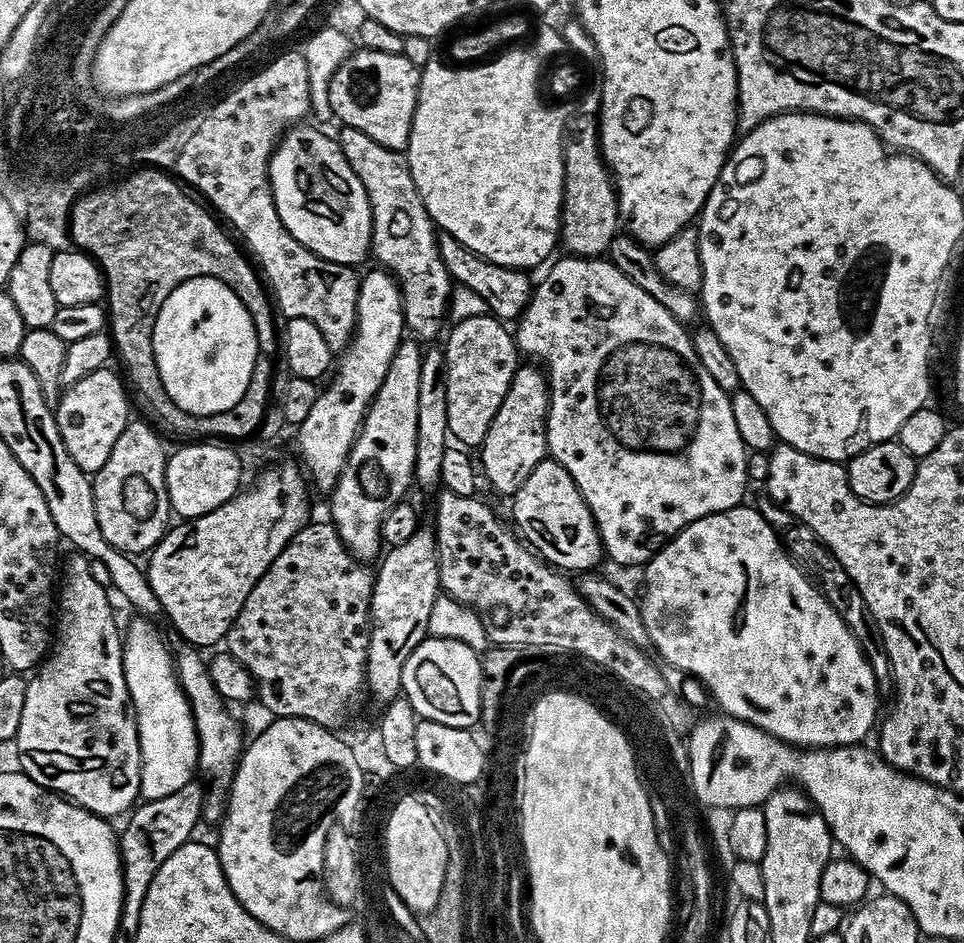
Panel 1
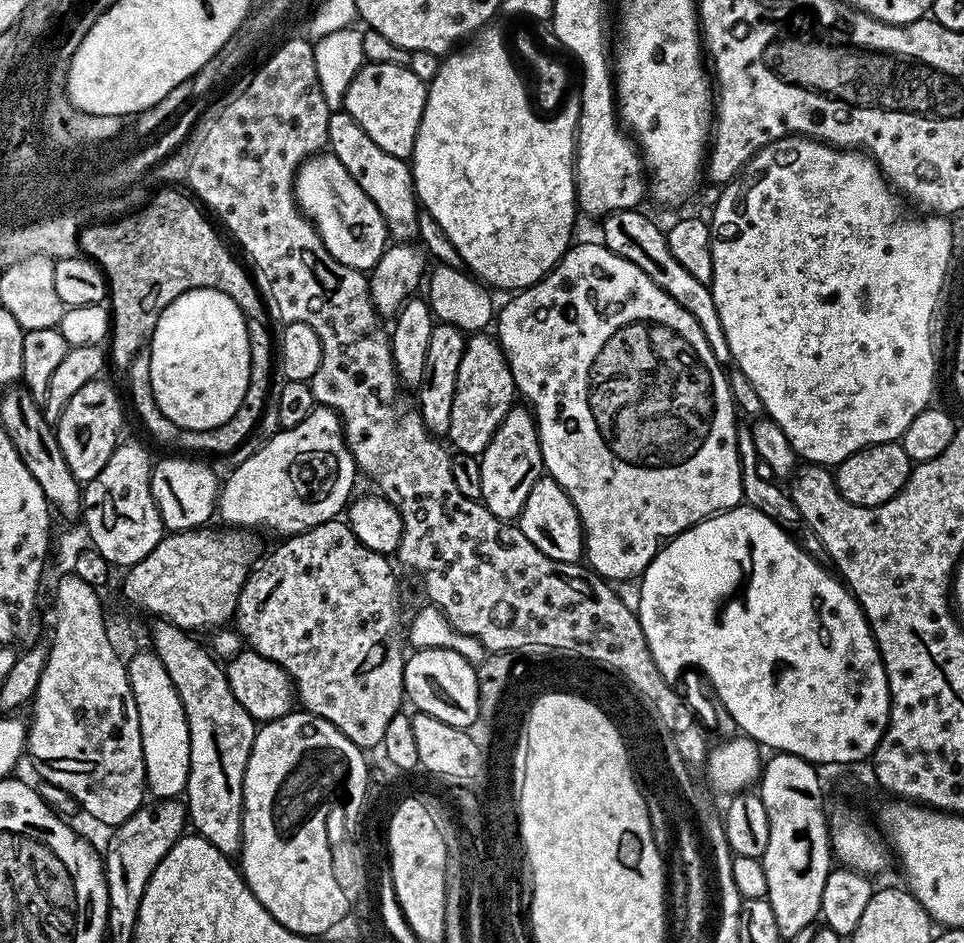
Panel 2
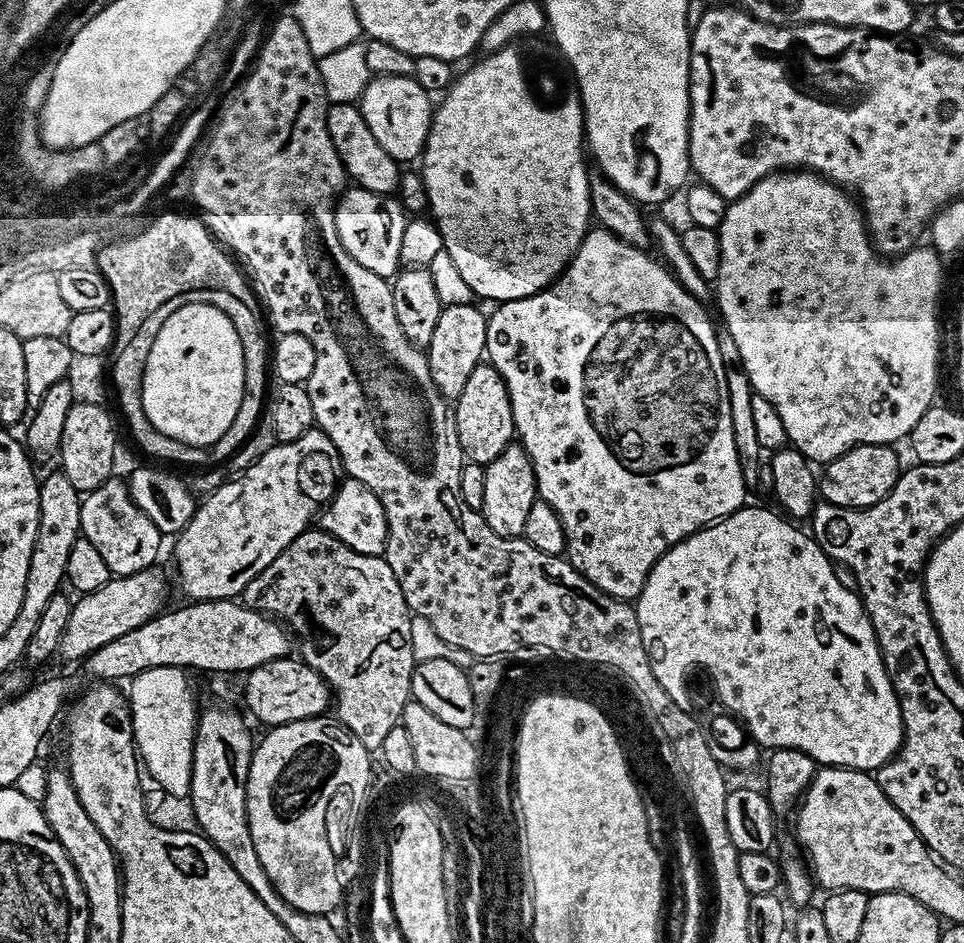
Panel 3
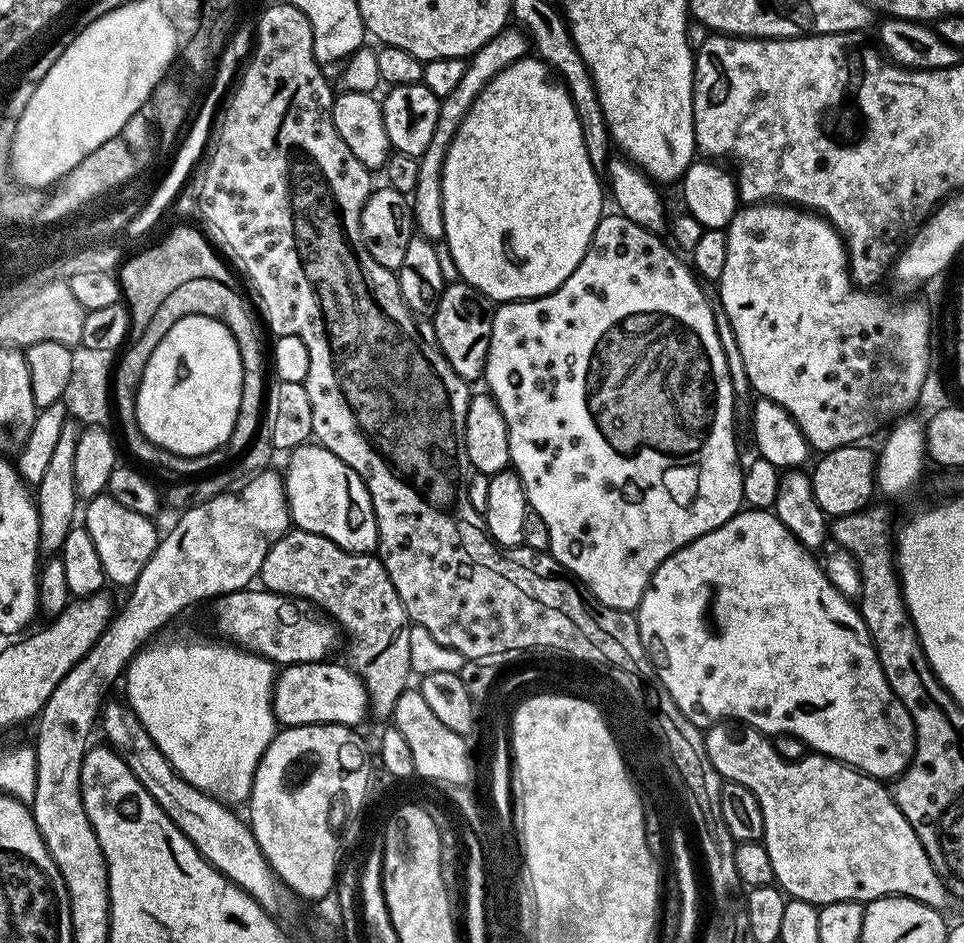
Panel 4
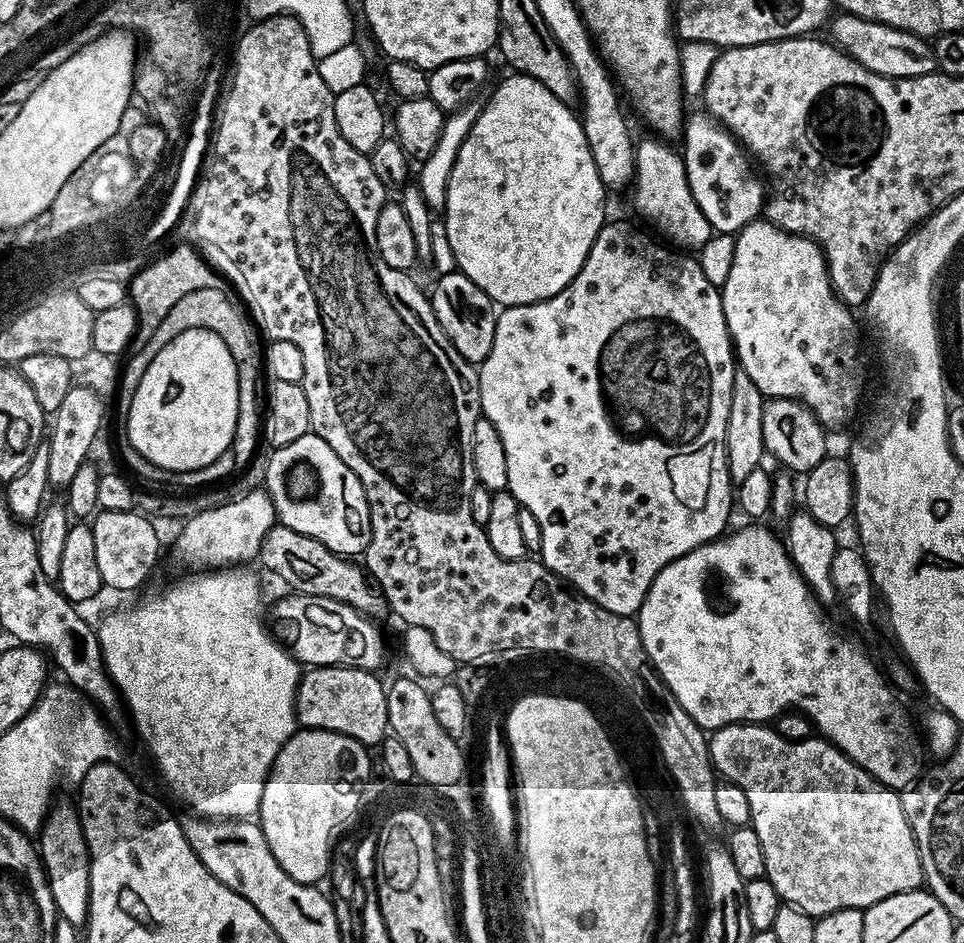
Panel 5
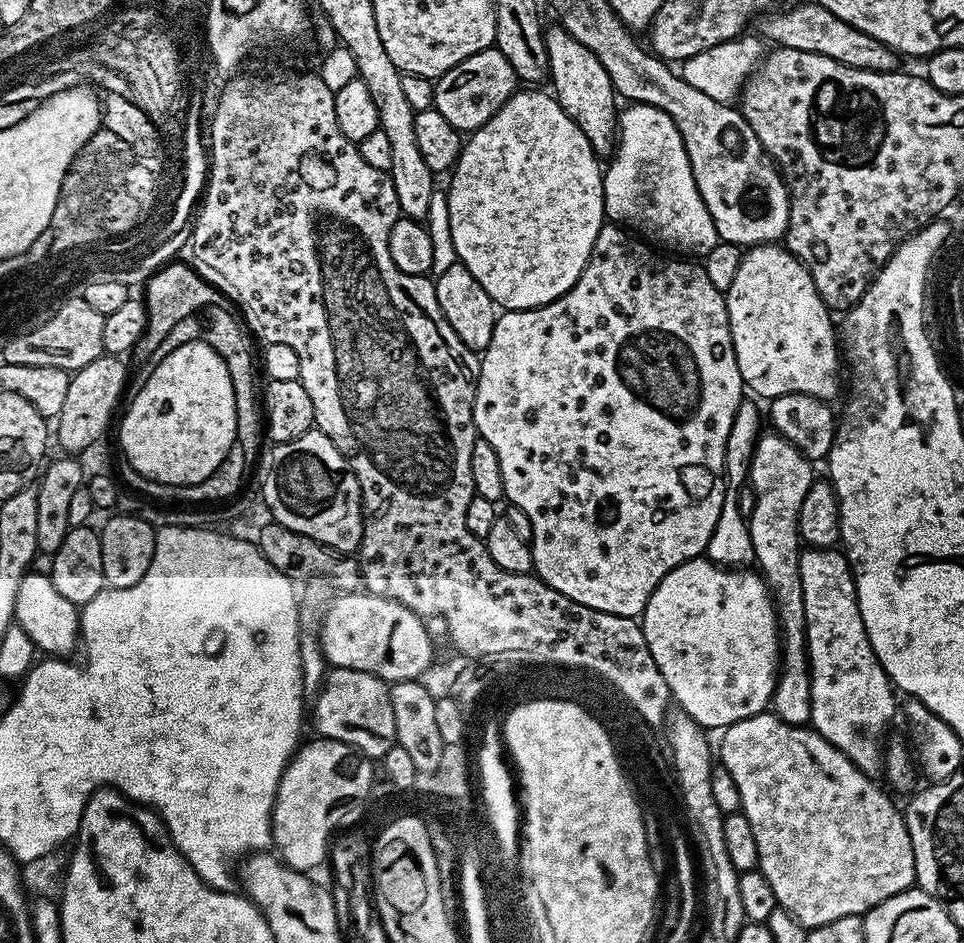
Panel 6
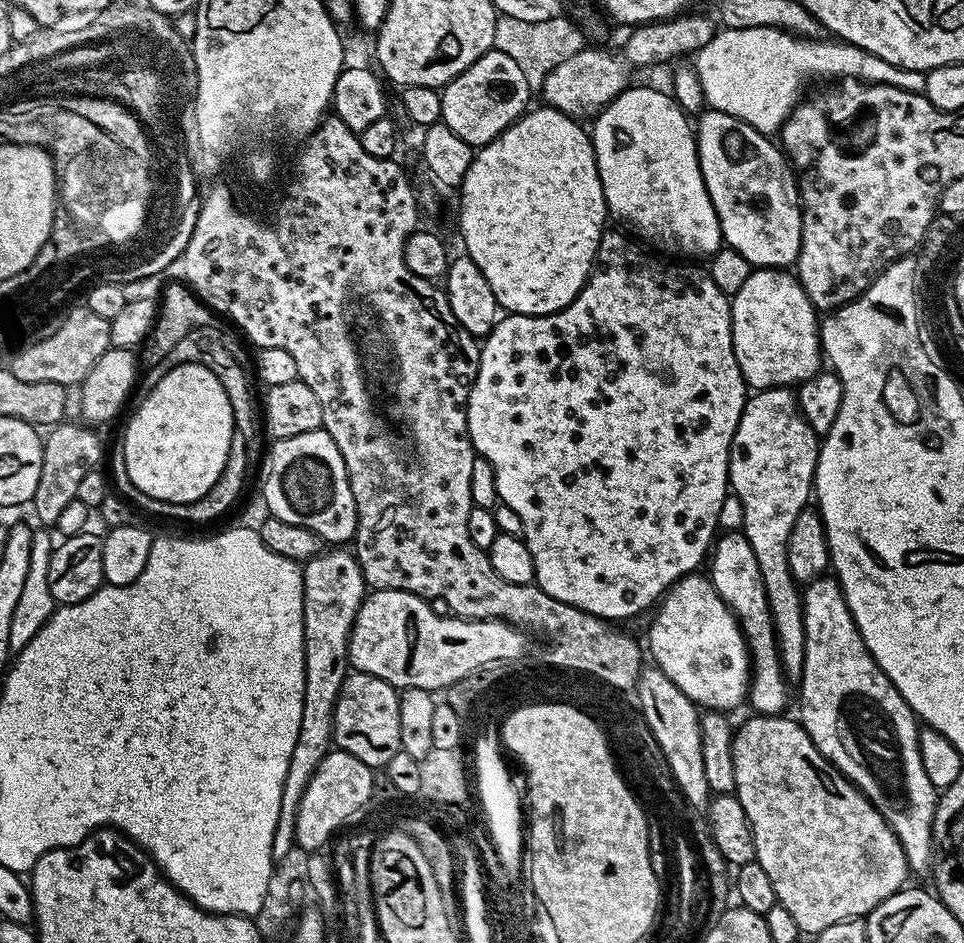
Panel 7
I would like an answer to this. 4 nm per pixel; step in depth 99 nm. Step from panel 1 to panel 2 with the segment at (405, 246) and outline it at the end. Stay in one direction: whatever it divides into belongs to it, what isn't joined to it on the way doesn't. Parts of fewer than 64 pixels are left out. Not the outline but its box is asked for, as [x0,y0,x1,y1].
[328,111,421,242]

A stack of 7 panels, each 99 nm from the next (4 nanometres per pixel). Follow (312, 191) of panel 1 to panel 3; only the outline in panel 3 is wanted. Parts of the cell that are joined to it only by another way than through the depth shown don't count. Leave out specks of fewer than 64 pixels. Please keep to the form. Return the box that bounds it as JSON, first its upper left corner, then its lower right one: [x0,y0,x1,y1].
[336,186,408,278]

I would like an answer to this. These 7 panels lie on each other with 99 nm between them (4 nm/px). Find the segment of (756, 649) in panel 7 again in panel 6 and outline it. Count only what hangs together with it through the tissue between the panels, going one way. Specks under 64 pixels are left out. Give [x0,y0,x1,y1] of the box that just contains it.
[706,398,762,569]

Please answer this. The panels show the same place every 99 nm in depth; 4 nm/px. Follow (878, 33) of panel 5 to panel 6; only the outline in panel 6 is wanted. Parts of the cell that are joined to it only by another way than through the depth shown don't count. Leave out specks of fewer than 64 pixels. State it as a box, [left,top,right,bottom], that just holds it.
[755,2,898,72]

